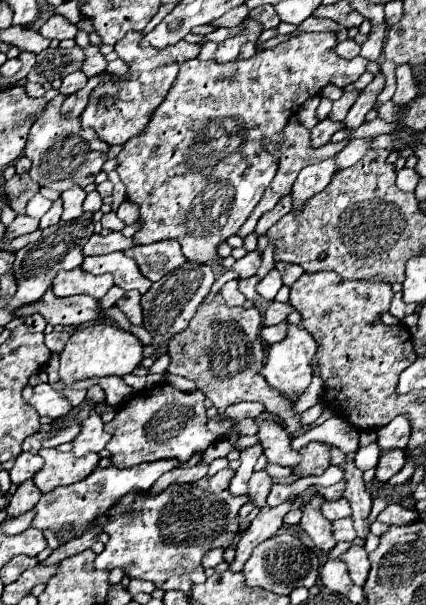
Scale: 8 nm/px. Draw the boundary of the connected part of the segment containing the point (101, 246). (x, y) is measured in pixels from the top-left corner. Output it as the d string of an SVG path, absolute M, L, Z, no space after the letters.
M112 232L108 236L92 234L90 240L84 246L84 254L86 256L90 256L90 254L110 254L110 252L116 252L116 250L126 250L130 246L134 246L132 238L124 238L122 232Z

